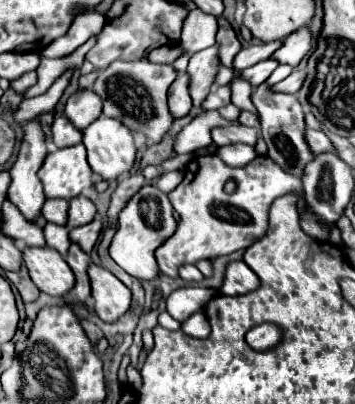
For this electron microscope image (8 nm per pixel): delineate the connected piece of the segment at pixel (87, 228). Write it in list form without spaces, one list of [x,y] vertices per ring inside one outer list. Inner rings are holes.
[[[95,218],[93,222],[85,224],[85,226],[79,226],[79,228],[73,228],[69,232],[71,240],[73,242],[79,242],[79,246],[85,250],[85,252],[91,252],[91,248],[95,246],[97,238],[99,238],[99,232],[101,232],[101,222]]]

